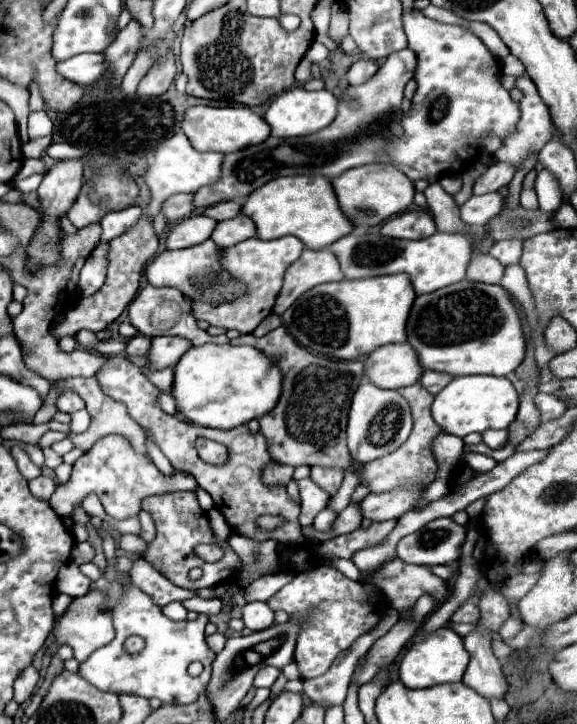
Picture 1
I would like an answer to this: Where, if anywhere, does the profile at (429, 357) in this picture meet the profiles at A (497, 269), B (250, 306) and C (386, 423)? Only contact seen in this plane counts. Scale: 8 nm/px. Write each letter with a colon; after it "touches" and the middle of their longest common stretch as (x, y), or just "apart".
A: touches (482, 282)
B: apart
C: apart

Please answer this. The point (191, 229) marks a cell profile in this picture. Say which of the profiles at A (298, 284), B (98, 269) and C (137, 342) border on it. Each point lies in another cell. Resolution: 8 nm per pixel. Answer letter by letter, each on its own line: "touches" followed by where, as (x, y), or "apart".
A: apart
B: apart
C: apart

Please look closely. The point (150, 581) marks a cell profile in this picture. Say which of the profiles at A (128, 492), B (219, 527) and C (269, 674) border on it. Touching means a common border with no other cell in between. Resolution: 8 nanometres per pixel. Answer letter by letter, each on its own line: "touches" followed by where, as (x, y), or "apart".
A: apart
B: apart
C: apart

